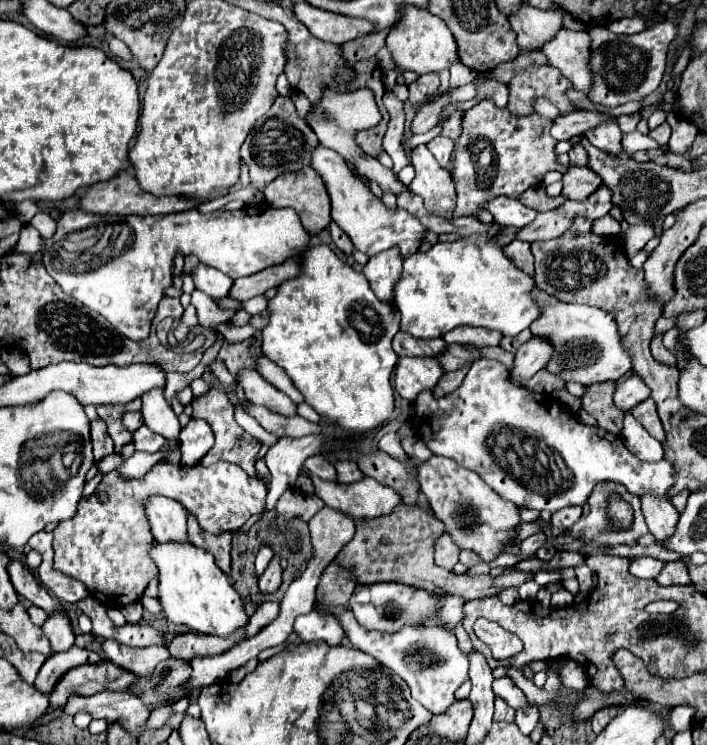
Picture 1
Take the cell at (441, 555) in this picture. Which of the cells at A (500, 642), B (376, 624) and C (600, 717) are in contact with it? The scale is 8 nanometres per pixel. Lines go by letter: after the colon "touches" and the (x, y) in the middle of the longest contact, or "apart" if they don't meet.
A: apart
B: apart
C: apart

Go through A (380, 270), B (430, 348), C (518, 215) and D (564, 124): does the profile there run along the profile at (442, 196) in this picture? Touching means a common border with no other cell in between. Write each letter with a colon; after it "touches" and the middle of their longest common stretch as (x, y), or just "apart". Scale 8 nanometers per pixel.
A: apart
B: apart
C: apart
D: apart

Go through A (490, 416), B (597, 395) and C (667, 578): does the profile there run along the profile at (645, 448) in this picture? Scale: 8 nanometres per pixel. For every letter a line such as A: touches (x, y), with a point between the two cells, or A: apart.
A: touches (635, 454)
B: touches (623, 424)
C: apart

